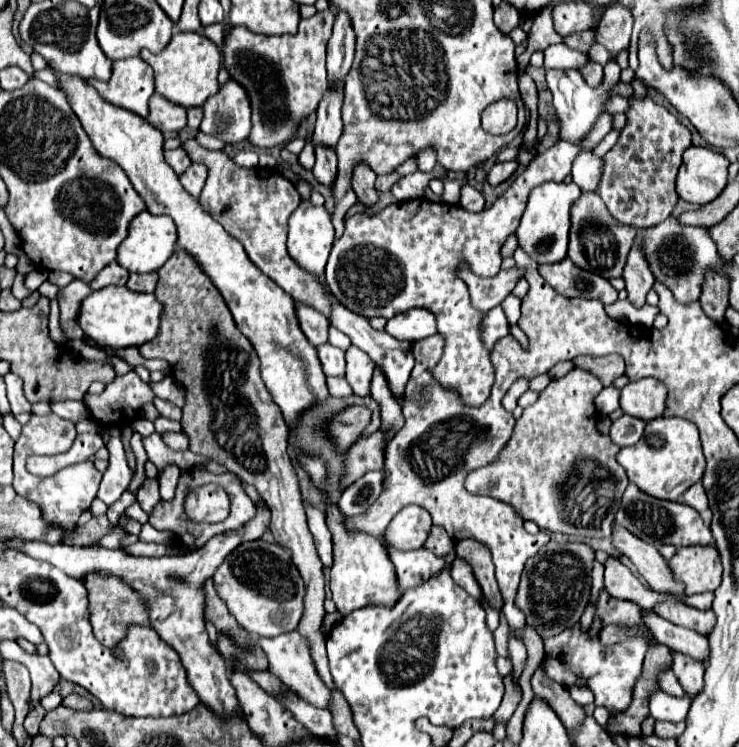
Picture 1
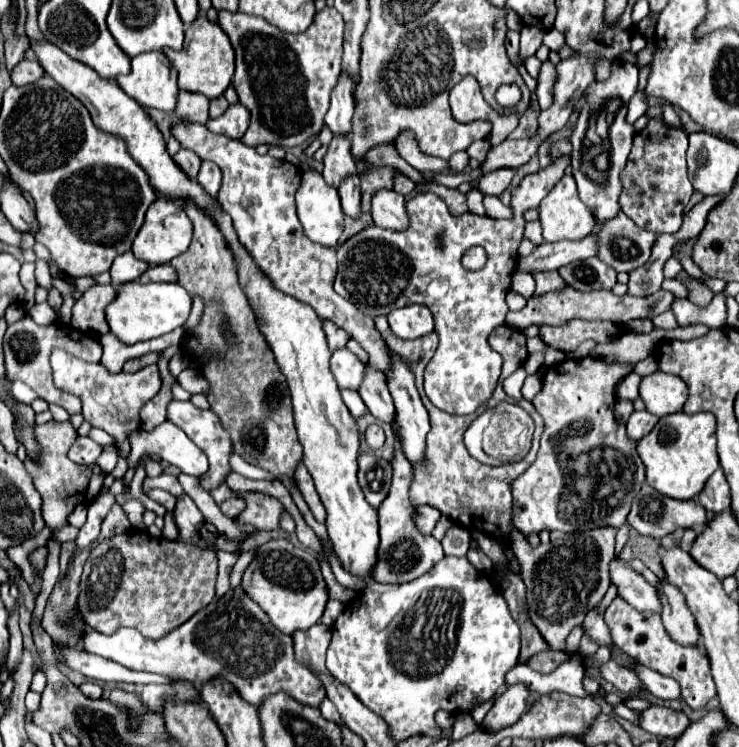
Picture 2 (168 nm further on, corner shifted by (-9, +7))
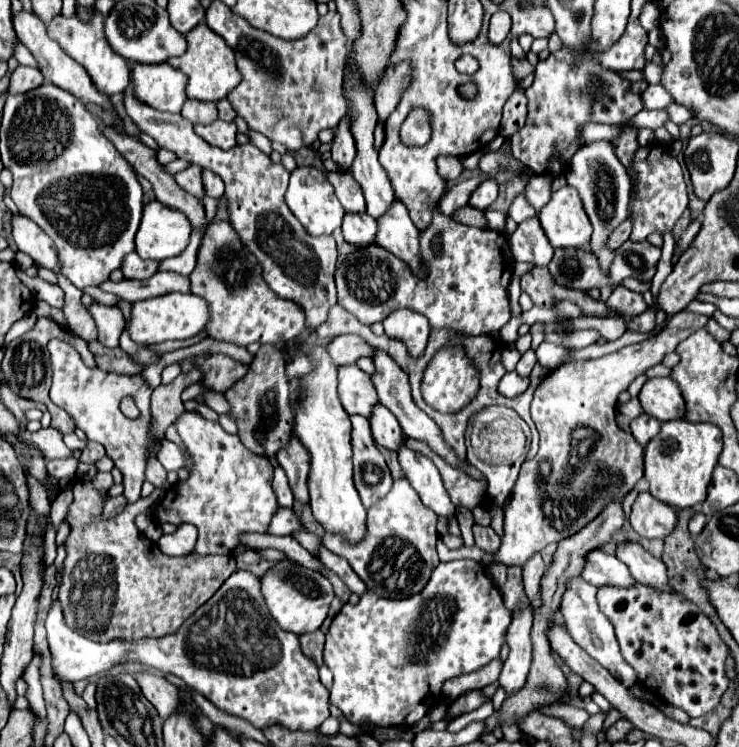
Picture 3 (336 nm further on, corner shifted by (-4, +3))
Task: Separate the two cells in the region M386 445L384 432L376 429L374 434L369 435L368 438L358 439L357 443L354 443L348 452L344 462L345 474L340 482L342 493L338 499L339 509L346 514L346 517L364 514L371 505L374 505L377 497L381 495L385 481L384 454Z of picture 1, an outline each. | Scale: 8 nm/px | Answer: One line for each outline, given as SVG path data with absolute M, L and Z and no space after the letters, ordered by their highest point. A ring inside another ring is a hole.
M376 429L368 438L358 439L357 443L352 445L344 462L345 474L340 482L341 491L368 471L384 471L386 445L384 432L380 429Z
M380 470L368 471L342 491L338 505L346 517L364 514L371 505L374 505L383 490L384 473L385 471Z

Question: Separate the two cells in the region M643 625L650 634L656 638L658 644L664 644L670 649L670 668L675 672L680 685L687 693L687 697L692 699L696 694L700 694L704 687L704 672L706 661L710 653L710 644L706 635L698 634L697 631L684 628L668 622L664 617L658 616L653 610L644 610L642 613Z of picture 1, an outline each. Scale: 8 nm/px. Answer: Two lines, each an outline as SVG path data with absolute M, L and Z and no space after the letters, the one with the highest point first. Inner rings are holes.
M644 610L642 613L643 625L656 638L658 644L664 644L669 649L676 650L695 661L706 663L710 653L710 644L706 635L668 622L658 616L653 610Z
M670 649L670 654L672 659L669 667L675 672L680 685L687 693L687 697L694 698L703 690L706 665L704 662L695 661L694 658L673 649Z

